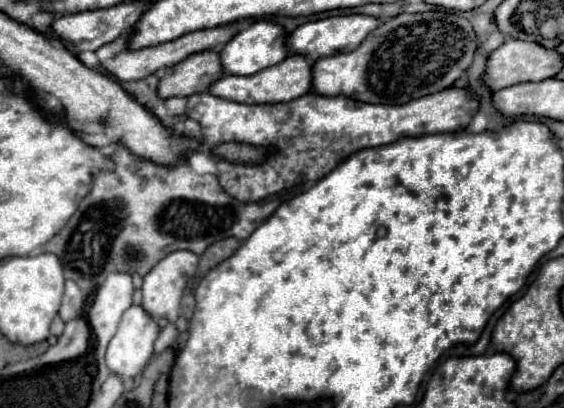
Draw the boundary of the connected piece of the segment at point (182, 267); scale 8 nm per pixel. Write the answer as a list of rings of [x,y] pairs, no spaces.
[[[173,251],[143,279],[143,309],[147,315],[165,317],[171,323],[179,317],[179,301],[183,289],[197,269],[199,257],[191,251]]]

